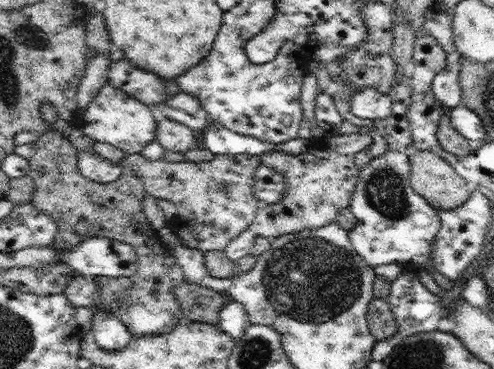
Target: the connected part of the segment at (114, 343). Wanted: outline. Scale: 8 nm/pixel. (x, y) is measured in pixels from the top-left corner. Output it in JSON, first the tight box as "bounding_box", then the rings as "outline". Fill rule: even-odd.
{"bounding_box":[91,310,132,351],"outline":[[[97,310],[91,327],[97,346],[105,351],[121,351],[132,339],[125,324],[110,311]]]}

